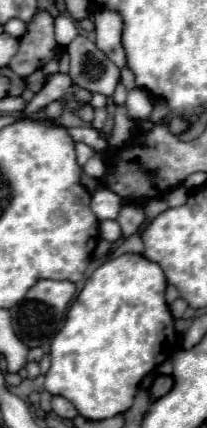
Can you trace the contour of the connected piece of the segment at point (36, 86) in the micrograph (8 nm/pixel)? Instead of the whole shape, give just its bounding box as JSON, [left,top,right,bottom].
[26,69,46,94]

